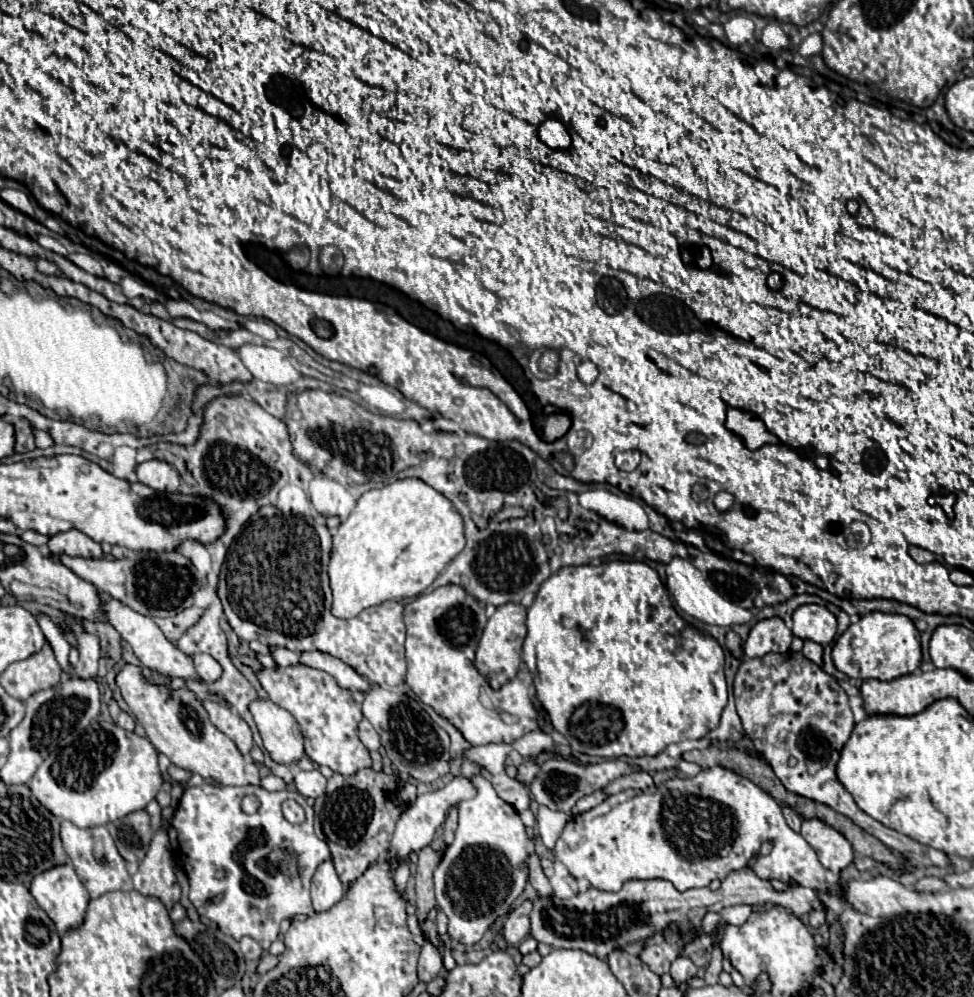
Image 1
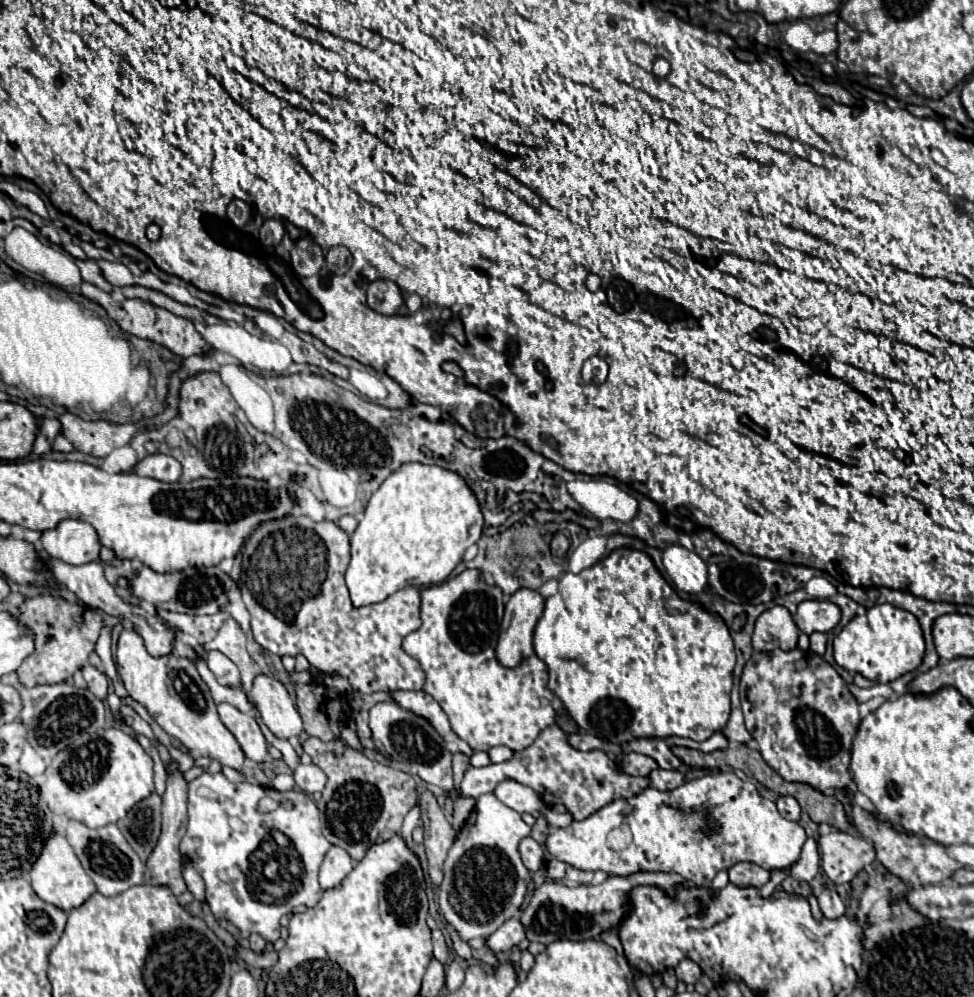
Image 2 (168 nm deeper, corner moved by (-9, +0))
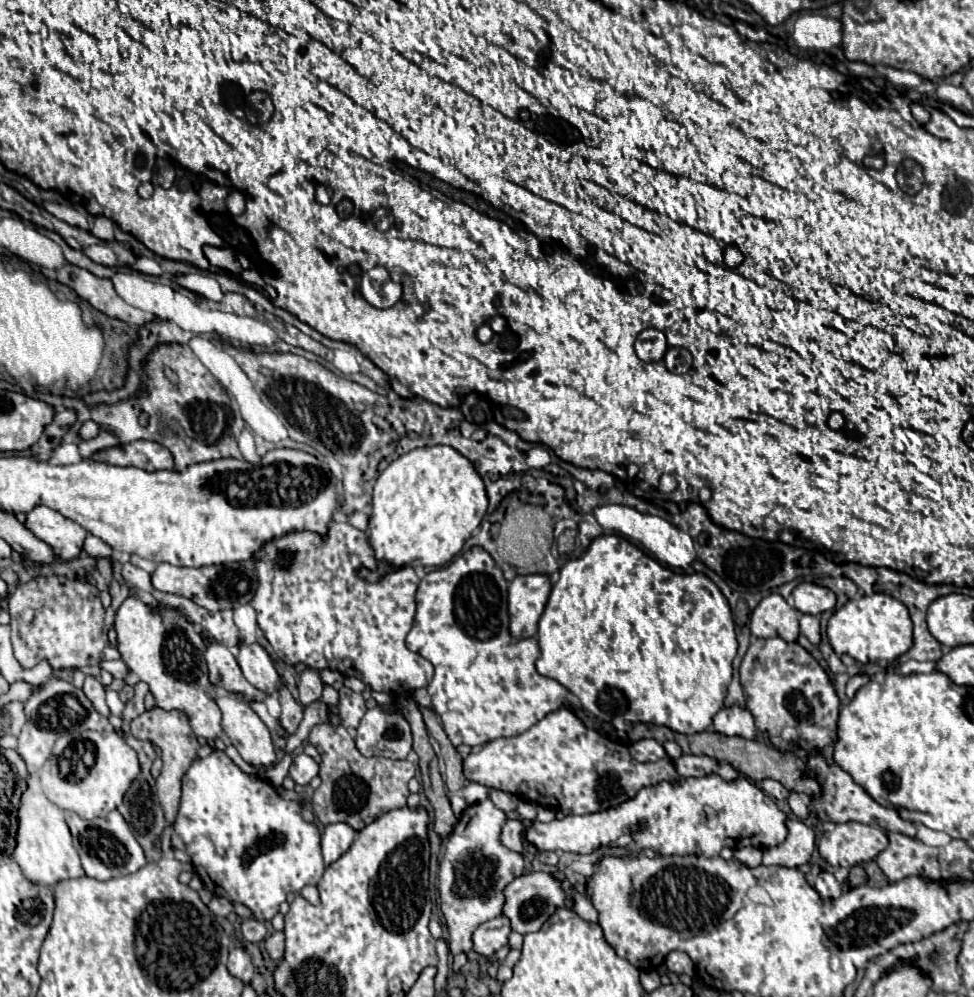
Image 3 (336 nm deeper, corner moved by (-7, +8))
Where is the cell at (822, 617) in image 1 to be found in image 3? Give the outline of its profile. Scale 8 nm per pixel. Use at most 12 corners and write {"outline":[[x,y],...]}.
{"outline":[[799,583],[791,605],[809,615],[835,609],[835,593]]}

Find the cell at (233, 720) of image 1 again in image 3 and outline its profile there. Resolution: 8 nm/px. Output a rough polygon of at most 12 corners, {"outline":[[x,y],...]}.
{"outline":[[235,695],[217,697],[225,739],[249,765],[275,763],[265,723]]}

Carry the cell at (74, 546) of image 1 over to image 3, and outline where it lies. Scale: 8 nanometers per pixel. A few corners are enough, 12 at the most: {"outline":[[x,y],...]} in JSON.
{"outline":[[45,505],[25,527],[63,561],[75,559],[87,531]]}

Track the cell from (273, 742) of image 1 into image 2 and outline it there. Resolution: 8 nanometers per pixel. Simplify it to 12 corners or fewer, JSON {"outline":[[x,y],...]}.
{"outline":[[259,675],[253,701],[269,731],[297,739],[303,721],[287,689]]}

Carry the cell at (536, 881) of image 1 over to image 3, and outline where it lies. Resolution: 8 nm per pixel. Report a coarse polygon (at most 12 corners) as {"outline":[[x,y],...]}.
{"outline":[[507,821],[501,827],[501,843],[511,851],[523,849],[521,821]]}

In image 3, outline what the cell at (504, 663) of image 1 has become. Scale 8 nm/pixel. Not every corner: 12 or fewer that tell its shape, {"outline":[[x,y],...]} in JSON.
{"outline":[[549,575],[509,583],[513,637],[533,637],[551,593]]}

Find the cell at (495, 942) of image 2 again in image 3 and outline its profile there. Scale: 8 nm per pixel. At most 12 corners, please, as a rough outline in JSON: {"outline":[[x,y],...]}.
{"outline":[[499,915],[473,931],[473,951],[489,957],[507,945],[507,917]]}

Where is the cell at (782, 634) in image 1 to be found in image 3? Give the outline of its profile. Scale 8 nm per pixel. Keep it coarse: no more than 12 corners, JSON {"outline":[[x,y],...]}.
{"outline":[[771,593],[750,614],[755,637],[799,637],[799,611]]}

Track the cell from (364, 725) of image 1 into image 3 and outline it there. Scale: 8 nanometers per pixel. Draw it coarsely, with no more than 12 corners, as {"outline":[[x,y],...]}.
{"outline":[[349,687],[339,689],[343,727],[357,727],[365,699]]}

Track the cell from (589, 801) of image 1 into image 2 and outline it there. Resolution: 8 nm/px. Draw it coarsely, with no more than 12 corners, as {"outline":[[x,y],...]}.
{"outline":[[551,725],[507,763],[469,767],[459,797],[503,779],[561,803],[581,821],[647,777],[605,751],[577,751]]}

